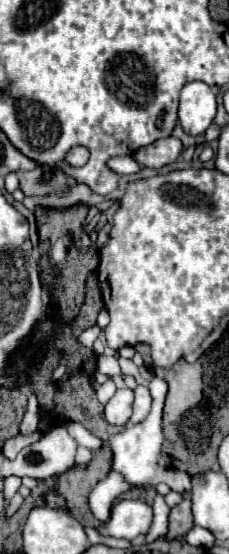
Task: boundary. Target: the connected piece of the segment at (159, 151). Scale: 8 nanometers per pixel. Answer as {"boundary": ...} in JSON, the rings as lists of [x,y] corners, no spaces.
{"boundary":[[[169,136],[169,138],[161,138],[157,142],[153,142],[151,146],[139,148],[133,156],[133,160],[137,160],[141,166],[147,168],[161,168],[165,164],[171,164],[177,160],[177,156],[181,154],[183,144],[179,138]]]}

